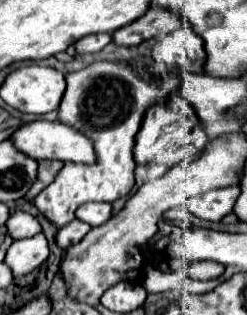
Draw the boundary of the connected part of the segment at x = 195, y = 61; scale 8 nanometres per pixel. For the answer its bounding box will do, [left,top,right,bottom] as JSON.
[158,27,206,73]

